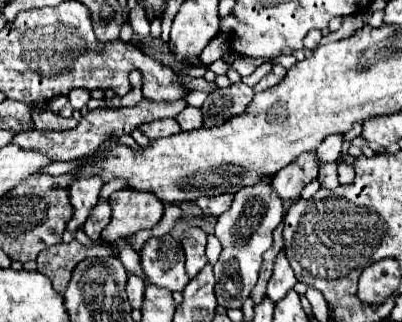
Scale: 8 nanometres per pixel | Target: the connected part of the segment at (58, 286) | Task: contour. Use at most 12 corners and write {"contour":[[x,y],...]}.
{"contour":[[72,240],[42,250],[36,258],[38,272],[62,292],[74,264],[96,256]]}

